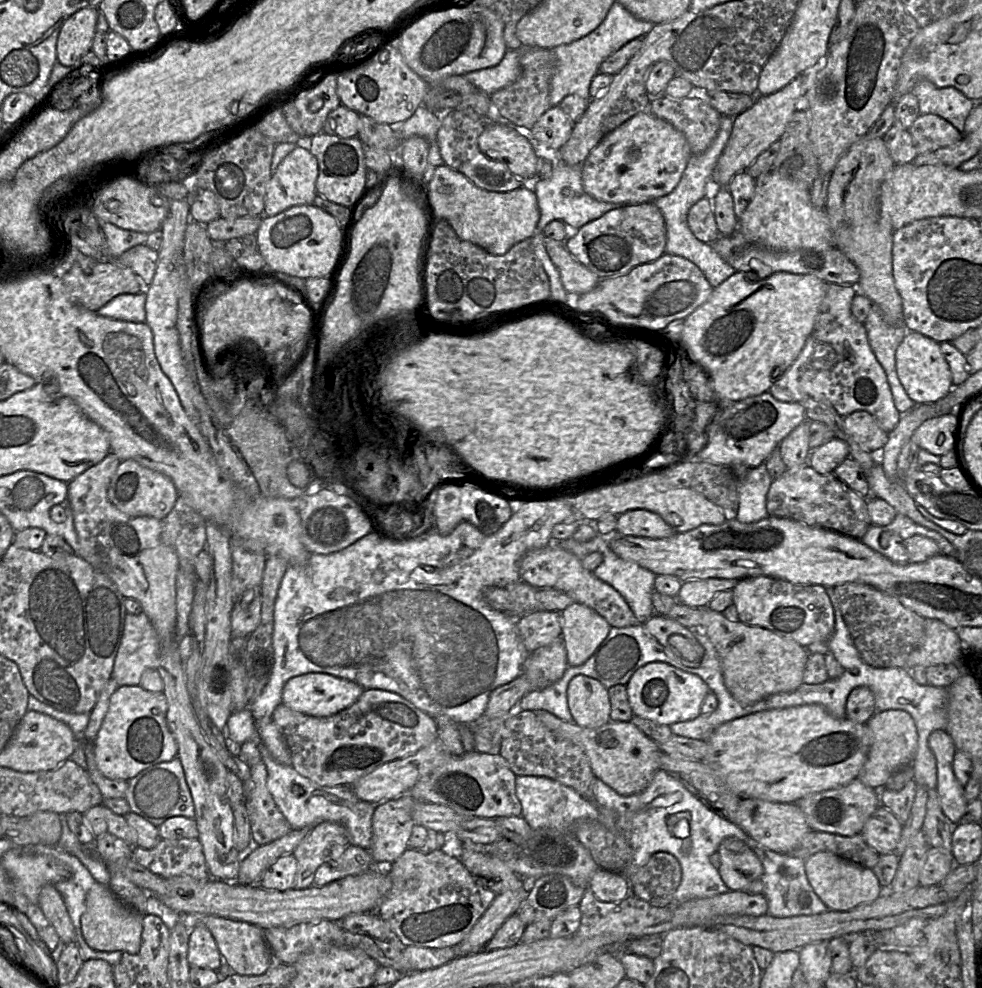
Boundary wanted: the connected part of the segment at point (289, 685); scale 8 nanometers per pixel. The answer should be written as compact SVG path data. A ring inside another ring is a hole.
M307 673L291 678L283 687L282 703L299 713L329 717L355 703L365 689L356 682L325 673Z

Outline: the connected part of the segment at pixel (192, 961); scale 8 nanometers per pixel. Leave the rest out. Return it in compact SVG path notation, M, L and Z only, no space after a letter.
M204 925L192 930L187 953L190 966L218 971L224 963L212 933Z

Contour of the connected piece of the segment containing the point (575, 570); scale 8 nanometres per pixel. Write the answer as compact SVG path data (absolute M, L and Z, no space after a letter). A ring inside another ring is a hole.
M553 543L541 549L528 552L521 560L520 579L537 588L560 590L574 599L574 602L588 606L606 619L612 628L624 628L638 624L626 600L612 586L598 579L586 570L581 559Z

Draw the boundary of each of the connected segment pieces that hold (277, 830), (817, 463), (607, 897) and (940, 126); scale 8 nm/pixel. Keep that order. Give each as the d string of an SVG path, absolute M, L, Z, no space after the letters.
M262 760L250 766L250 779L245 784L245 806L254 846L271 843L292 830L267 788L267 769Z
M832 438L810 452L807 464L821 475L830 474L845 458L849 457L849 453L849 446L845 441Z
M599 868L588 888L603 902L617 902L630 895L630 882L621 872L613 872Z
M920 114L909 128L919 154L957 145L964 134L935 114Z

